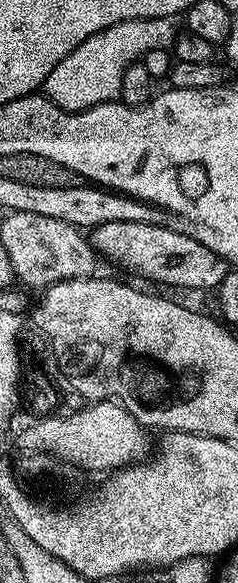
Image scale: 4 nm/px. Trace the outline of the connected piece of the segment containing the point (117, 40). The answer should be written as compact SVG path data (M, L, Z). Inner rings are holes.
M166 16L141 18L140 20L122 20L105 31L93 34L77 46L64 60L57 62L53 70L43 81L42 91L48 100L66 112L83 112L98 104L114 101L121 90L121 78L125 70L136 63L150 48L172 47L175 40L175 28Z

